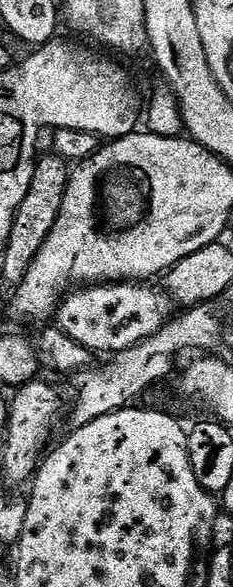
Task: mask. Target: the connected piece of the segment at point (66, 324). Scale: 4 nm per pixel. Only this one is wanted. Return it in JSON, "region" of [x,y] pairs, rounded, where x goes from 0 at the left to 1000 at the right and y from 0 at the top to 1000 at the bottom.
{"region":[[[597,479],[343,487],[253,518],[245,555],[395,601],[532,598],[657,574],[657,567],[734,549],[738,518],[721,504],[682,496]]]}

